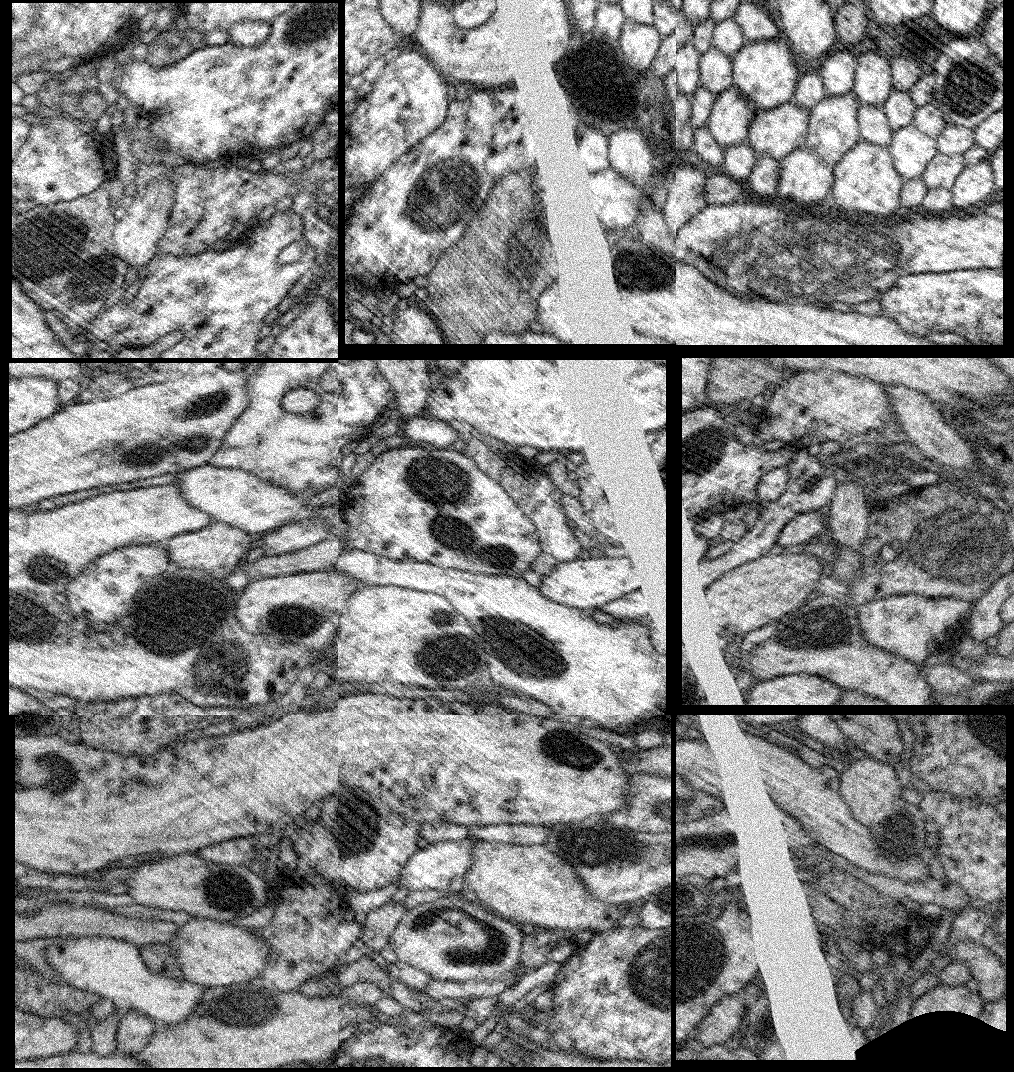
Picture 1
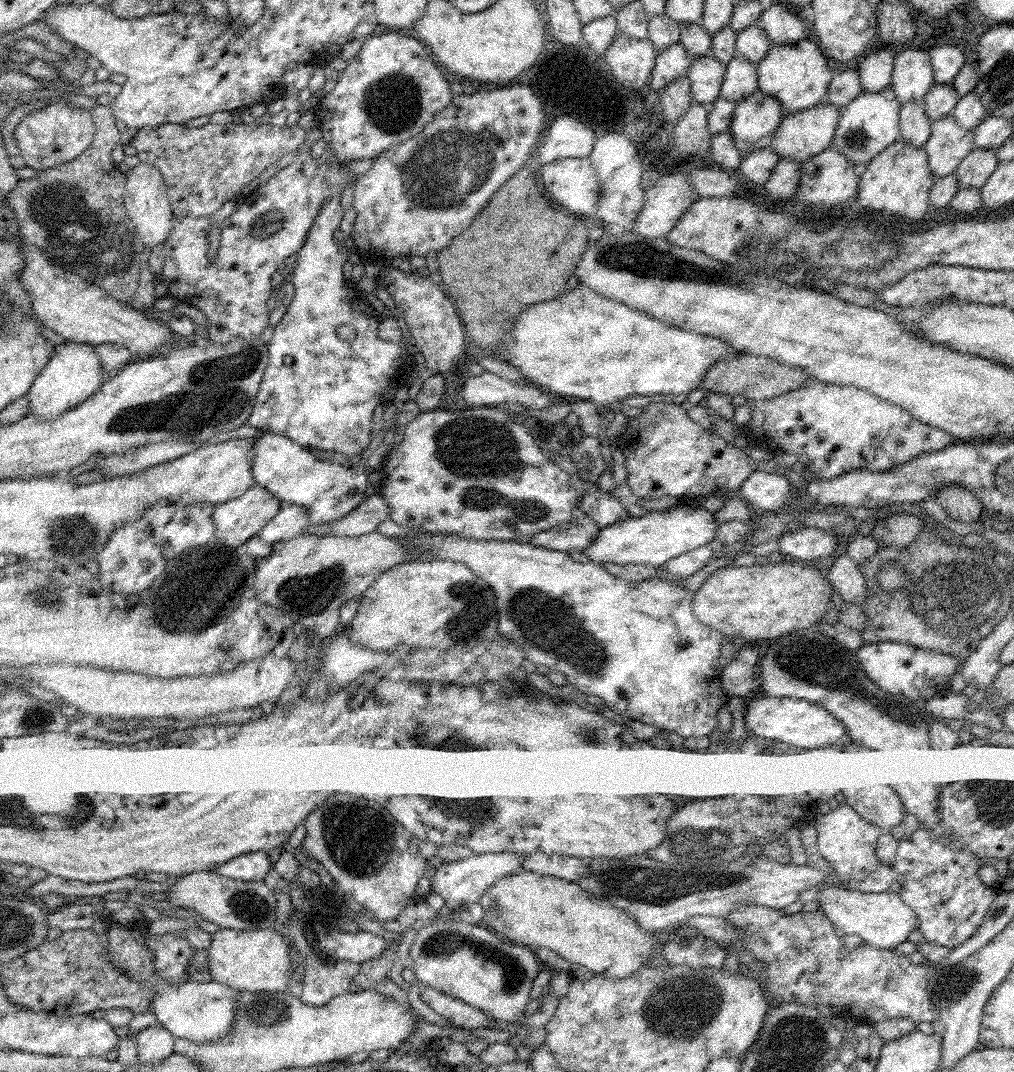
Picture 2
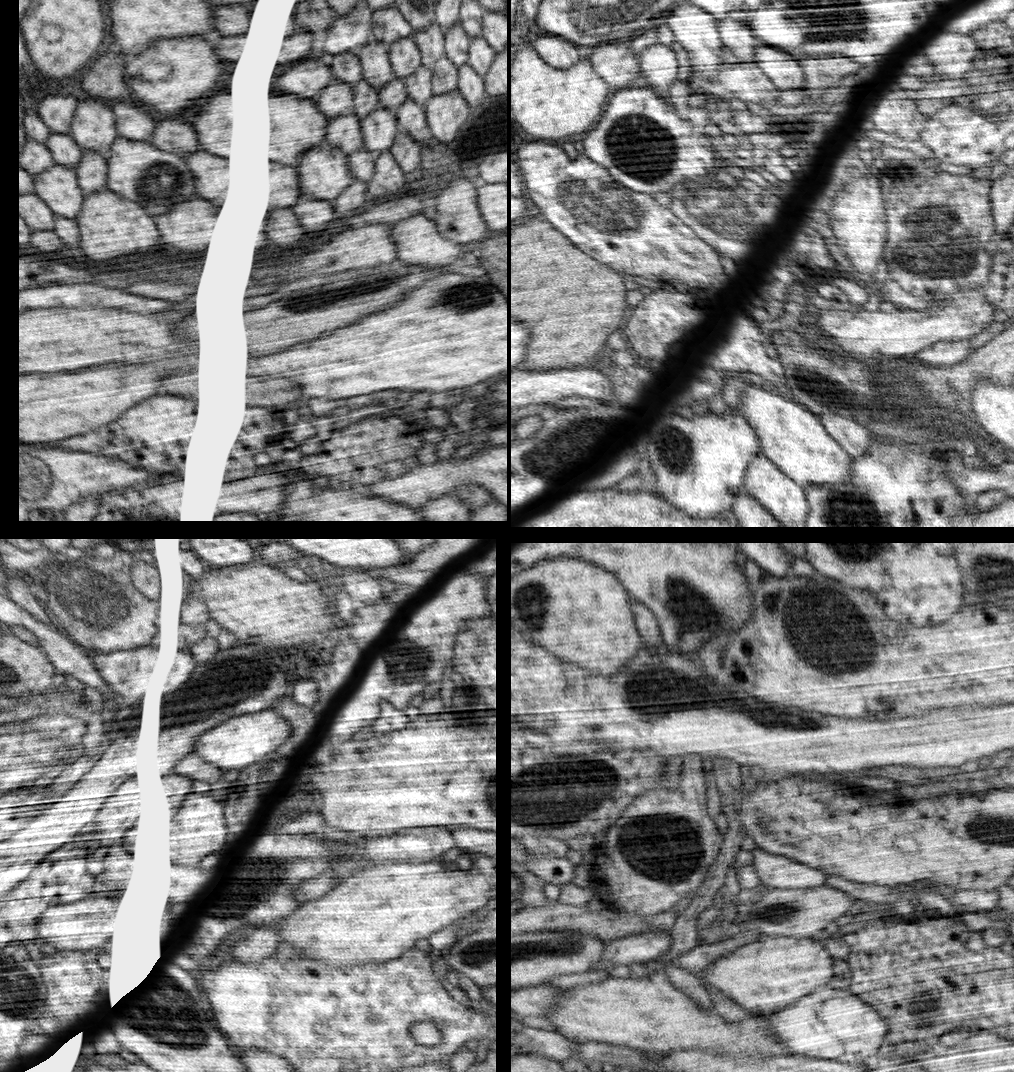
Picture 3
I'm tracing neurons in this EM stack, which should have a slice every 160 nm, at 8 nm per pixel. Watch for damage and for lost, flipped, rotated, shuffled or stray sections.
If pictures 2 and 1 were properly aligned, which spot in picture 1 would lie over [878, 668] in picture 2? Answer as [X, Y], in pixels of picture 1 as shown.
[893, 625]

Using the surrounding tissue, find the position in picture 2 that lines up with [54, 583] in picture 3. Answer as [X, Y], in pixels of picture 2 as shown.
[1002, 583]

